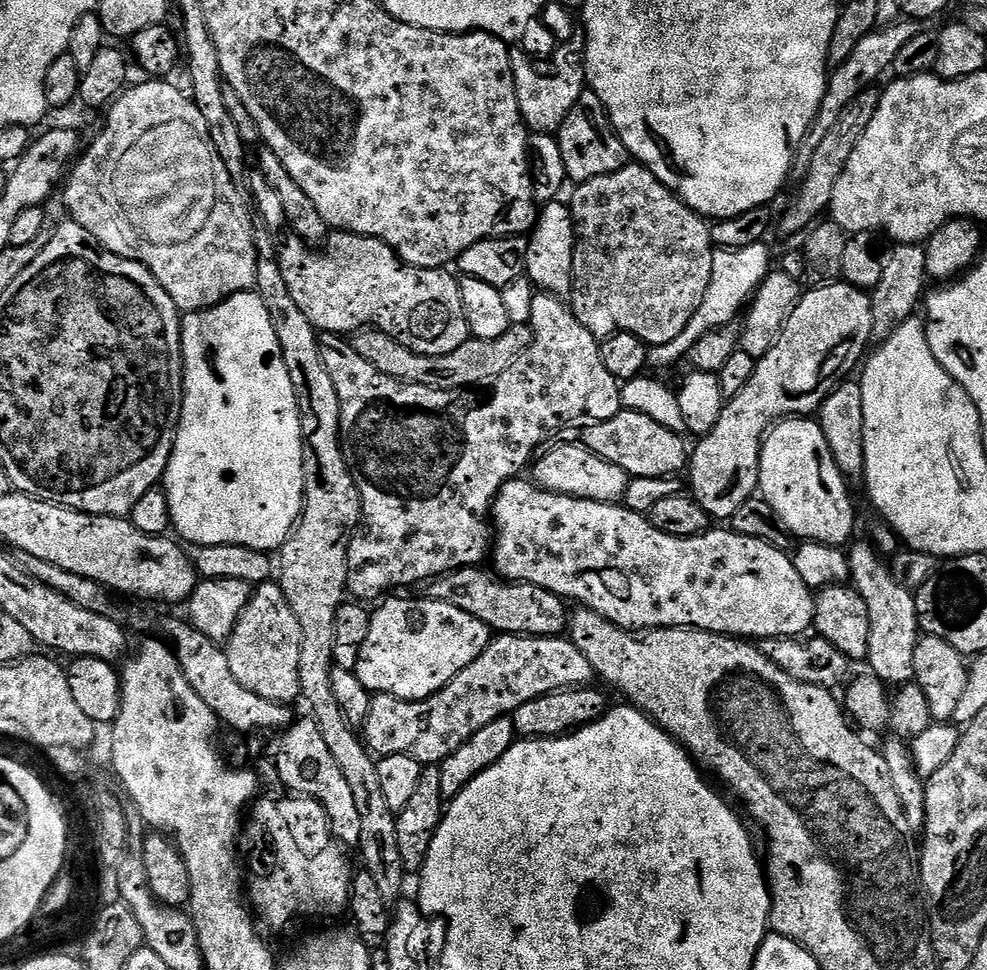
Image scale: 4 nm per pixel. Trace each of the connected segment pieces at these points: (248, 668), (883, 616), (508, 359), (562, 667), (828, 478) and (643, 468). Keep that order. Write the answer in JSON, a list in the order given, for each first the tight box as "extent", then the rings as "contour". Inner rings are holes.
[{"extent":[226,583,302,705],"contour":[[[279,583],[259,585],[226,642],[230,671],[234,673],[234,678],[238,678],[238,682],[242,682],[246,690],[251,690],[262,698],[270,698],[270,702],[291,705],[292,700],[300,700],[298,653],[301,650],[302,630]]]},{"extent":[847,539,922,686],"contour":[[[867,539],[858,540],[847,549],[847,553],[852,570],[850,580],[862,602],[866,602],[870,622],[870,650],[866,664],[872,667],[869,668],[871,675],[877,676],[885,685],[903,686],[912,680],[914,650],[922,635],[916,598],[913,589],[896,581],[889,561],[881,555],[876,545]]]},{"extent":[350,324,532,392],"contour":[[[527,324],[512,325],[506,330],[506,334],[502,334],[502,338],[486,338],[485,340],[469,338],[466,342],[462,342],[462,346],[458,346],[458,350],[441,356],[418,354],[402,346],[394,338],[390,338],[385,332],[375,330],[361,330],[355,333],[350,343],[354,350],[358,350],[362,358],[366,358],[366,362],[370,362],[370,366],[382,370],[382,374],[390,378],[407,384],[430,386],[450,392],[476,390],[481,387],[479,384],[487,385],[497,380],[502,374],[506,374],[506,370],[510,370],[510,366],[514,366],[514,362],[518,362],[518,358],[522,358],[522,354],[526,354],[526,350],[531,346],[532,330]]]},{"extent":[362,635,594,766],"contour":[[[497,635],[489,639],[486,650],[466,666],[442,690],[438,690],[425,700],[403,700],[390,694],[373,695],[370,702],[370,714],[366,714],[362,729],[362,739],[369,752],[377,757],[390,754],[406,754],[425,766],[439,766],[462,742],[474,738],[482,726],[490,726],[494,718],[511,716],[518,706],[525,702],[534,702],[534,698],[542,698],[551,692],[559,692],[561,688],[578,688],[593,683],[594,673],[586,654],[574,646],[571,639],[564,636],[509,636]]]},{"extent":[758,418,856,545],"contour":[[[785,418],[765,436],[760,451],[758,492],[776,511],[776,517],[784,523],[785,529],[793,537],[800,536],[801,541],[816,540],[820,544],[847,545],[853,539],[852,531],[856,528],[856,508],[852,505],[847,483],[849,484],[849,481],[834,462],[834,454],[830,454],[830,442],[826,442],[826,434],[822,434],[815,419]]]},{"extent":[579,410,690,477],"contour":[[[621,410],[614,418],[585,423],[580,430],[579,443],[594,454],[606,458],[606,462],[622,466],[622,470],[626,470],[629,477],[675,477],[680,474],[676,472],[683,468],[685,471],[690,460],[689,445],[684,445],[685,437],[679,432],[666,430],[666,426],[654,422],[654,418],[646,418],[646,414]]]}]

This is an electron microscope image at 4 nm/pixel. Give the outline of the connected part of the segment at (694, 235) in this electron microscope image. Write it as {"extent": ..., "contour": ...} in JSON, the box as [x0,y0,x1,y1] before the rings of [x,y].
{"extent":[570,162,714,346],"contour":[[[629,162],[622,170],[614,174],[602,174],[602,178],[590,178],[590,182],[579,185],[574,194],[572,209],[572,225],[576,231],[576,245],[574,246],[574,258],[572,259],[572,290],[570,293],[570,307],[572,313],[594,334],[597,338],[613,336],[619,332],[634,334],[642,338],[650,346],[662,342],[672,342],[682,330],[686,330],[687,323],[694,317],[695,311],[702,306],[702,300],[706,296],[707,287],[710,286],[711,262],[714,245],[712,242],[712,229],[709,221],[698,215],[690,206],[677,198],[676,194],[669,190],[650,169],[645,168],[639,162]]]}

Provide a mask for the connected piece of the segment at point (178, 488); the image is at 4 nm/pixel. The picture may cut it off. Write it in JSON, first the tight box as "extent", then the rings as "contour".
{"extent":[162,290,304,553],"contour":[[[249,290],[234,294],[218,306],[207,308],[204,312],[187,313],[180,322],[180,349],[184,359],[184,401],[180,411],[176,441],[162,481],[162,487],[168,493],[172,528],[177,532],[175,535],[181,541],[189,540],[192,546],[202,548],[237,544],[250,546],[259,552],[275,553],[287,542],[288,535],[295,528],[300,512],[304,508],[304,439],[294,382],[290,382],[290,374],[286,370],[286,362],[278,346],[278,334],[274,334],[274,322],[270,322],[270,310],[266,310],[266,302],[262,302],[259,292]]]}

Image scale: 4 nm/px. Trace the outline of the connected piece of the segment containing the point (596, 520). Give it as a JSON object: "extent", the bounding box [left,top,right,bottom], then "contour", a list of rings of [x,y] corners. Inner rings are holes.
{"extent":[490,478,816,641],"contour":[[[528,478],[507,480],[500,487],[500,493],[492,501],[490,513],[491,523],[494,525],[494,556],[496,552],[495,571],[503,579],[517,584],[533,584],[550,590],[555,596],[563,596],[565,601],[577,600],[577,605],[598,613],[602,618],[614,622],[619,628],[629,630],[647,630],[649,628],[699,628],[702,632],[717,632],[720,636],[735,636],[737,638],[751,638],[753,641],[775,640],[782,636],[800,638],[805,635],[807,628],[813,627],[816,618],[816,598],[813,589],[802,582],[798,570],[794,566],[792,556],[785,549],[775,548],[764,540],[739,536],[731,530],[715,532],[709,530],[702,536],[678,538],[670,534],[662,534],[662,530],[655,528],[647,515],[624,507],[623,503],[607,504],[583,500],[577,496],[563,496],[557,492],[547,492],[539,484]]]}

